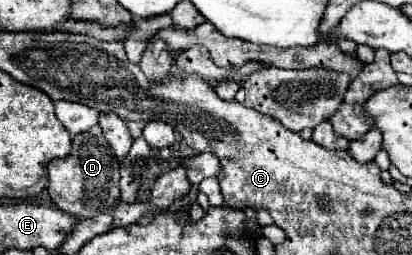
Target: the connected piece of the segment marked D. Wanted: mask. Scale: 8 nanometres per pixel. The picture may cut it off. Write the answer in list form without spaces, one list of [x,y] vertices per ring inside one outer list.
[[[91,133],[75,135],[71,153],[63,159],[49,161],[47,171],[47,189],[53,203],[61,211],[77,219],[89,219],[91,215],[99,215],[99,211],[111,209],[119,199],[119,161],[115,159],[109,143],[103,137],[95,137]]]

